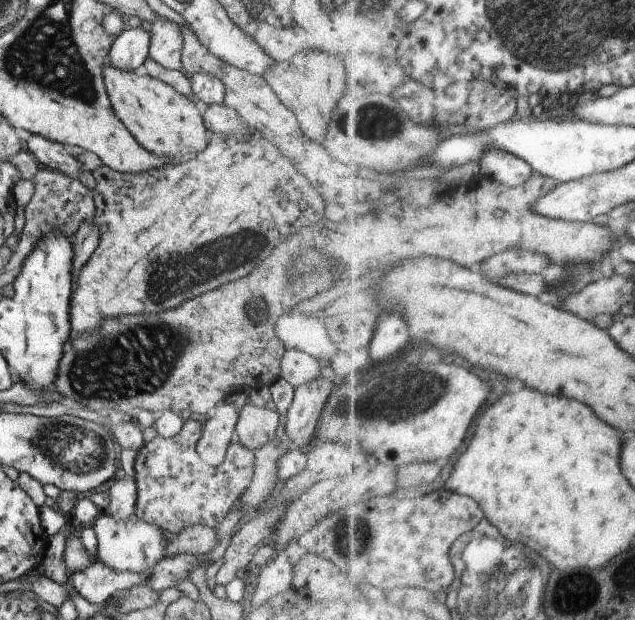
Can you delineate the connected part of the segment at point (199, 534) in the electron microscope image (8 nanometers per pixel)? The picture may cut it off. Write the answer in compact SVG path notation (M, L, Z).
M202 524L189 527L177 536L168 535L166 539L166 556L178 555L178 553L202 556L212 551L219 542L215 528L204 527Z

